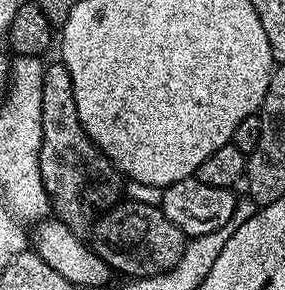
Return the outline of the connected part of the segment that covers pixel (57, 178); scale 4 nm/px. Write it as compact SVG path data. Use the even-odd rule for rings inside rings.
M61 61L49 64L44 73L44 101L42 102L42 182L46 189L46 198L52 208L53 218L59 219L68 229L79 233L89 232L94 220L105 215L124 195L124 179L108 156L88 137L76 109L76 97L72 89L72 77Z

